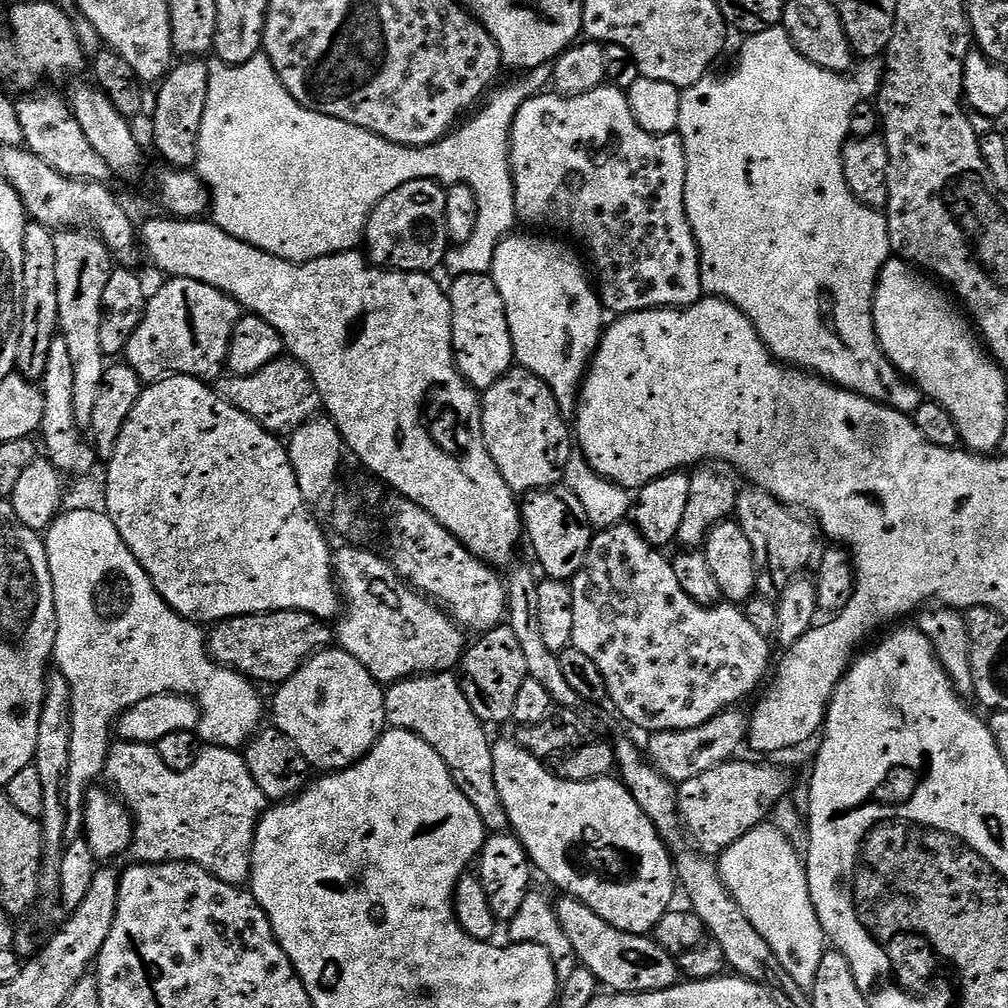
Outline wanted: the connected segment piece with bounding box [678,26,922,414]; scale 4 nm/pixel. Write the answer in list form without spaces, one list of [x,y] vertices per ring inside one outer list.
[[[783,26],[762,30],[748,36],[740,48],[740,57],[729,76],[709,74],[694,86],[683,89],[678,110],[678,134],[686,150],[686,214],[694,230],[694,238],[700,247],[700,277],[705,293],[709,297],[729,300],[758,330],[762,342],[769,352],[781,362],[787,362],[801,370],[807,370],[849,392],[857,392],[882,404],[889,404],[894,410],[914,414],[918,410],[922,393],[911,380],[897,372],[888,360],[888,355],[876,337],[876,327],[872,317],[872,299],[876,297],[876,283],[884,263],[893,255],[888,233],[888,217],[883,211],[863,204],[850,190],[842,166],[842,150],[850,136],[850,114],[854,106],[865,98],[875,97],[884,79],[884,61],[860,60],[851,74],[831,72],[822,66],[814,66],[792,44],[788,31]]]

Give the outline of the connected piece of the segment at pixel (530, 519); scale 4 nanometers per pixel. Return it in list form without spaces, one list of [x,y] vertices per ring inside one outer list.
[[[563,486],[540,488],[537,492],[525,492],[519,501],[522,532],[526,544],[532,547],[536,560],[540,563],[539,571],[549,580],[571,581],[582,570],[582,562],[586,562],[586,550],[590,550],[590,542],[594,529],[590,518],[586,518],[586,509],[582,502],[570,494]]]

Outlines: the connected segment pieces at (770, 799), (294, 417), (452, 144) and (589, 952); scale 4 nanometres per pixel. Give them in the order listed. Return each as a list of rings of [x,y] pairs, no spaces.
[[[740,759],[725,760],[714,770],[702,770],[702,774],[678,784],[676,801],[683,827],[697,844],[693,845],[709,858],[719,857],[750,829],[765,823],[776,803],[789,795],[786,769]]]
[[[285,354],[279,360],[270,362],[270,366],[262,366],[254,374],[234,376],[221,375],[215,381],[216,392],[230,402],[242,414],[254,418],[265,430],[273,434],[291,433],[293,428],[302,426],[321,411],[320,395],[302,362],[298,362],[291,355]]]
[[[263,54],[250,58],[250,62],[245,64],[224,64],[213,59],[208,69],[210,82],[194,171],[210,189],[211,223],[264,252],[292,264],[305,264],[308,260],[353,251],[359,245],[356,243],[364,240],[364,227],[374,206],[378,206],[390,190],[406,186],[408,180],[435,180],[445,186],[466,184],[478,198],[478,226],[474,226],[474,234],[470,234],[466,243],[455,245],[454,254],[447,257],[446,268],[452,271],[453,277],[491,273],[494,250],[498,250],[500,243],[515,229],[512,227],[518,224],[510,162],[514,118],[530,97],[541,95],[547,89],[544,87],[549,87],[552,78],[549,65],[531,69],[521,75],[524,76],[521,80],[501,83],[495,89],[496,97],[494,92],[475,113],[477,116],[473,120],[465,119],[444,139],[421,148],[395,144],[385,136],[375,136],[356,124],[310,111],[289,94],[286,86],[282,86],[274,66]]]
[[[561,895],[554,909],[562,930],[565,931],[577,961],[600,979],[601,985],[613,993],[661,992],[675,988],[681,979],[677,957],[668,953],[651,935],[630,934],[610,926],[590,906],[573,896]]]

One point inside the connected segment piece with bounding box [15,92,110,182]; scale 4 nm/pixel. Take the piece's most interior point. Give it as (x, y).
(51, 132)

